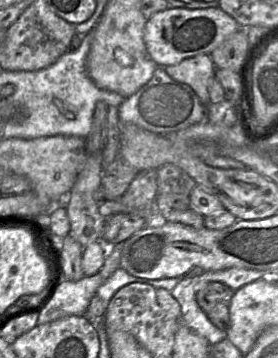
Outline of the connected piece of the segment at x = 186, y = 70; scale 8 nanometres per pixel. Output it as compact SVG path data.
M200 54L163 68L174 80L190 86L205 106L211 104L209 88L216 67L210 54Z

